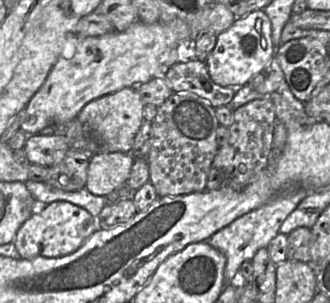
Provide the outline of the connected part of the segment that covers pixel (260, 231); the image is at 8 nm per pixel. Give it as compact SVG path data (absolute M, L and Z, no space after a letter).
M295 185L291 189L276 195L261 207L237 218L206 240L226 257L225 285L231 284L231 280L239 271L243 262L252 261L259 249L269 246L270 242L280 233L279 230L283 222L308 193L308 190Z

